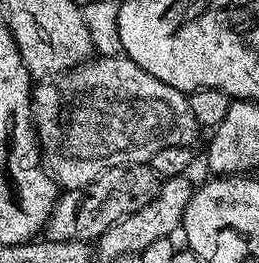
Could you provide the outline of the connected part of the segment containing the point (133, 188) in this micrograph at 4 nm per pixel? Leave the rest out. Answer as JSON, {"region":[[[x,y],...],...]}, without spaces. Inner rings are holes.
{"region":[[[144,163],[128,164],[122,168],[107,170],[107,174],[103,174],[96,182],[90,184],[84,195],[80,197],[81,205],[78,206],[73,221],[57,219],[52,221],[54,222],[52,235],[57,238],[72,237],[82,242],[100,241],[101,235],[111,230],[111,226],[135,214],[135,210],[143,210],[147,202],[154,200],[157,197],[158,187],[159,179],[157,180],[156,174]]]}

